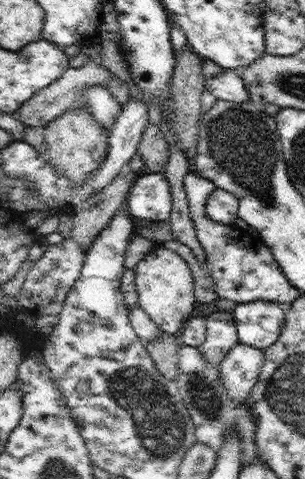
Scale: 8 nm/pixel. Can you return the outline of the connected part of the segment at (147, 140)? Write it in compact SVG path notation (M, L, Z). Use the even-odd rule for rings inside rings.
M148 124L148 127L142 133L137 148L137 154L144 160L145 171L160 173L160 170L163 170L167 165L170 156L169 150L164 132Z

